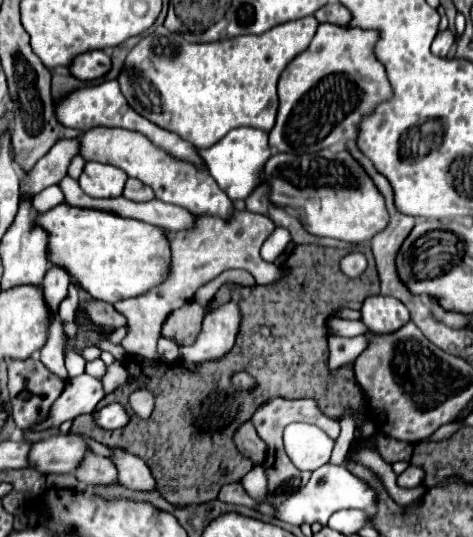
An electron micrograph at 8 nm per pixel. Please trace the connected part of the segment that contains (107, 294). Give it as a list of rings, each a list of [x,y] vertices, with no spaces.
[[[66,202],[58,204],[46,214],[40,214],[36,224],[40,224],[50,234],[48,252],[50,252],[52,262],[58,266],[64,266],[68,274],[76,280],[76,284],[84,286],[96,300],[116,304],[126,298],[136,298],[156,288],[156,284],[160,284],[160,278],[164,280],[164,276],[168,276],[168,266],[170,266],[170,256],[172,256],[168,234],[158,226],[144,224],[142,220],[116,216],[114,212],[108,212],[108,210],[76,208]]]

